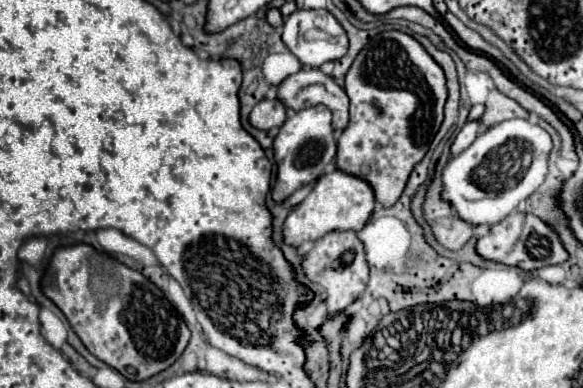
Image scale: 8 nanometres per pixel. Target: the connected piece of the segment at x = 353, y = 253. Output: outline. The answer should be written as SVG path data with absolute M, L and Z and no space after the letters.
M343 231L343 233L327 233L325 237L317 239L313 249L305 255L303 269L307 277L327 289L327 307L331 313L345 311L361 293L365 291L365 285L369 281L369 265L365 261L365 245L357 237L355 231Z

